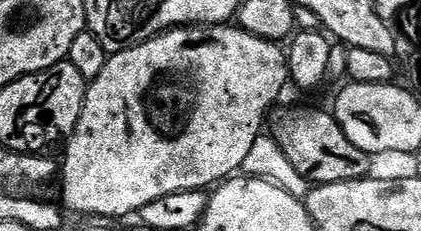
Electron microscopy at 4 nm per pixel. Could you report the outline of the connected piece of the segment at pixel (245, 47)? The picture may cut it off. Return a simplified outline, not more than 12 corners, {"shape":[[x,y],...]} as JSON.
{"shape":[[193,25],[88,83],[64,203],[128,215],[241,170],[280,43]]}

